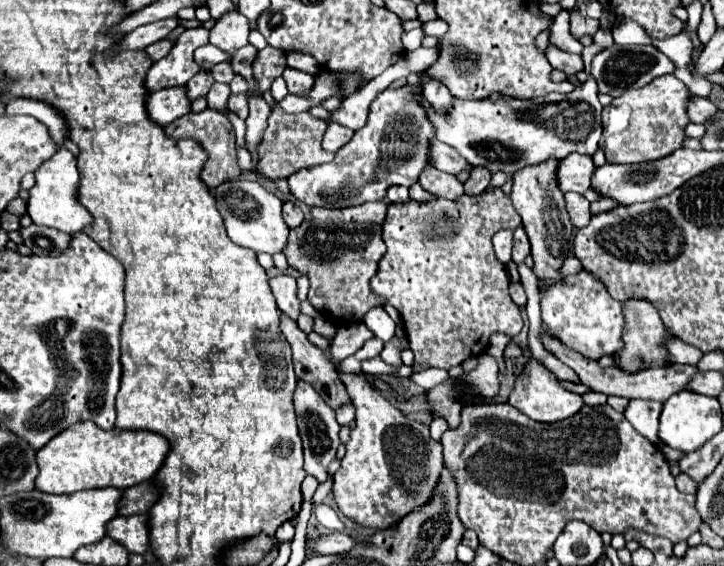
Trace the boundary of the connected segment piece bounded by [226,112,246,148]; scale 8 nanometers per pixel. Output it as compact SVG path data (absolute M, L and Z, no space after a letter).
M228 112L228 116L226 116L228 120L230 120L230 124L234 126L234 130L236 130L236 144L240 144L242 148L244 148L244 130L246 130L246 124L244 124L244 120L240 120L236 114L232 114L232 112Z

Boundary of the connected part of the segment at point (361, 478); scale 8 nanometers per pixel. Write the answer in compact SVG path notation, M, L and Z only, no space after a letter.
M340 374L340 378L356 406L356 426L350 432L342 466L334 474L332 494L340 514L350 524L364 530L386 530L432 500L444 468L444 448L440 440L430 436L426 424L406 418L380 392L370 388L364 374Z

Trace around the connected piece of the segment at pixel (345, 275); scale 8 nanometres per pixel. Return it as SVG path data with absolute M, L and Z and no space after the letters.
M384 198L342 210L312 208L312 220L302 222L302 226L292 228L288 234L288 242L282 250L288 264L302 274L308 274L308 300L322 312L330 310L328 314L334 314L336 322L360 322L372 306L384 306L382 298L372 294L370 278L378 268L378 260L386 252L380 234L386 202L390 200Z

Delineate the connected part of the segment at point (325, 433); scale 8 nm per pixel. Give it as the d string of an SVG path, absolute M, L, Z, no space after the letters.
M298 382L296 408L298 408L298 430L304 442L304 470L318 482L324 482L328 476L328 464L336 458L336 450L340 446L338 438L340 426L334 418L334 410L320 398L320 394L312 386L306 386L306 382Z

